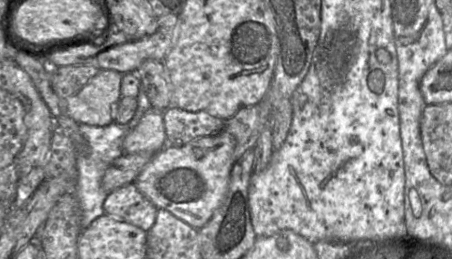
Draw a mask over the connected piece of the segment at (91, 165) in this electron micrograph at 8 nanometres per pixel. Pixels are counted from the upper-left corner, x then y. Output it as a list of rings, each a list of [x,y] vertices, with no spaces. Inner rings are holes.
[[[142,84],[137,96],[137,110],[132,120],[128,124],[117,124],[115,122],[107,126],[92,126],[87,124],[79,124],[79,131],[85,139],[88,151],[86,153],[78,153],[76,158],[78,181],[76,197],[81,207],[82,230],[88,227],[97,217],[103,215],[103,203],[107,196],[107,192],[103,189],[101,181],[107,167],[113,160],[124,154],[122,144],[125,136],[138,124],[142,116],[151,109],[150,101],[142,89]]]

